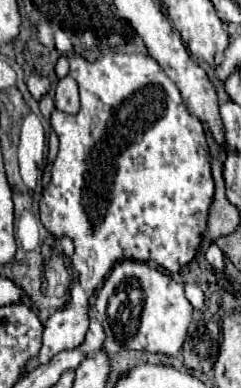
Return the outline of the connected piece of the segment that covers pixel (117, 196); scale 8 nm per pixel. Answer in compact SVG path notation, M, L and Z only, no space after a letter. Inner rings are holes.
M105 16L105 20L109 22L109 30L121 34L127 42L123 46L113 46L97 60L85 60L85 64L73 66L69 74L77 80L81 110L77 114L67 114L54 109L49 118L51 128L59 136L59 154L51 170L51 182L41 196L41 222L55 240L61 240L63 236L73 240L75 254L71 262L79 277L71 288L71 300L65 308L55 310L49 316L43 330L41 352L27 362L25 372L85 340L89 328L89 298L117 262L153 260L169 272L177 272L181 266L189 264L201 246L209 206L213 202L215 182L211 176L203 124L187 112L175 82L171 82L171 78L163 74L163 68L149 58L131 26L115 16Z

